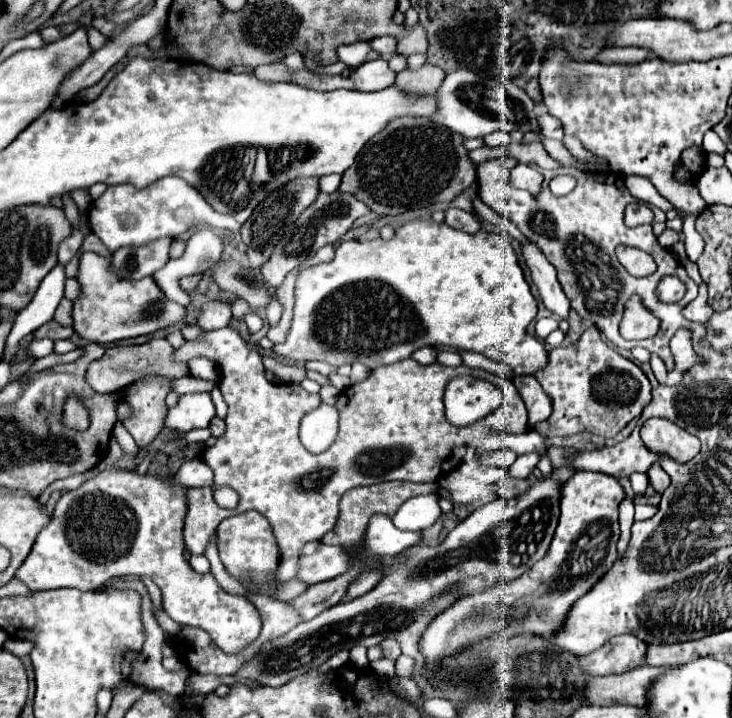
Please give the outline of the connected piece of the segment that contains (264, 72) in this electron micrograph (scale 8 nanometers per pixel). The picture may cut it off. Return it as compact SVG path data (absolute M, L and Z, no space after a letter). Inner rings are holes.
M282 63L261 65L254 69L253 73L261 81L289 82L288 67Z

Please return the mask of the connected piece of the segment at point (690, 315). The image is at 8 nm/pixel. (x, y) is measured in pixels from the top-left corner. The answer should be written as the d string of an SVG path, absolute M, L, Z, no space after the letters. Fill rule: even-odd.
M704 283L704 285L700 285L700 293L698 293L698 297L696 297L694 301L690 301L690 303L682 309L684 317L690 319L690 321L708 323L708 321L710 321L710 315L714 313L714 309L708 305L706 299L708 299L708 289L706 289L706 283Z

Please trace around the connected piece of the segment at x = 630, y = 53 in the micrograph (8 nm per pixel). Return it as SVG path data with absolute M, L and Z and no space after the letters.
M612 47L608 51L602 51L594 61L598 63L622 63L622 65L636 65L650 59L650 51L642 47Z

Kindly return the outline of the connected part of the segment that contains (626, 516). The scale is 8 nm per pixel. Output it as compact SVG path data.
M625 499L619 505L619 524L621 530L621 535L617 543L619 555L625 553L631 538L631 527L634 523L634 507L632 499Z

